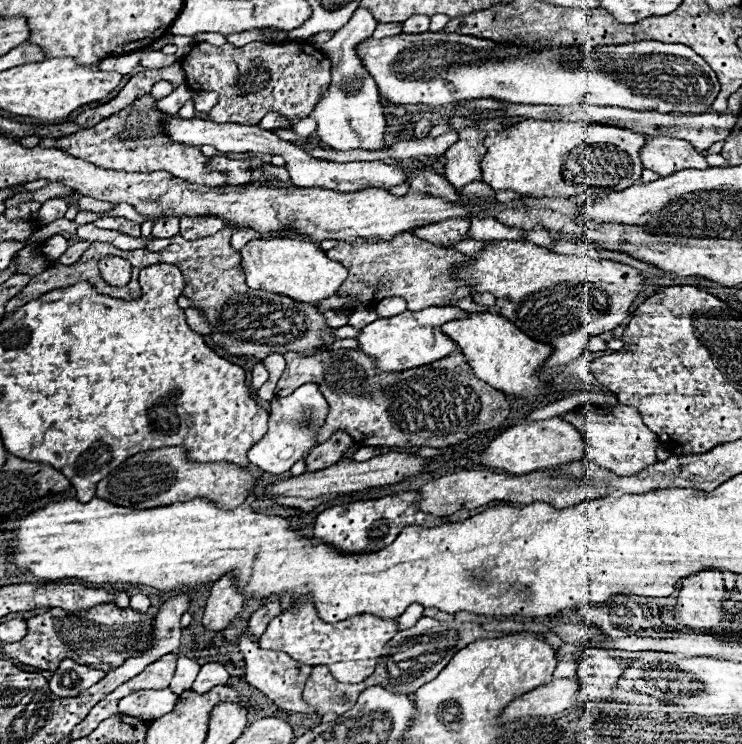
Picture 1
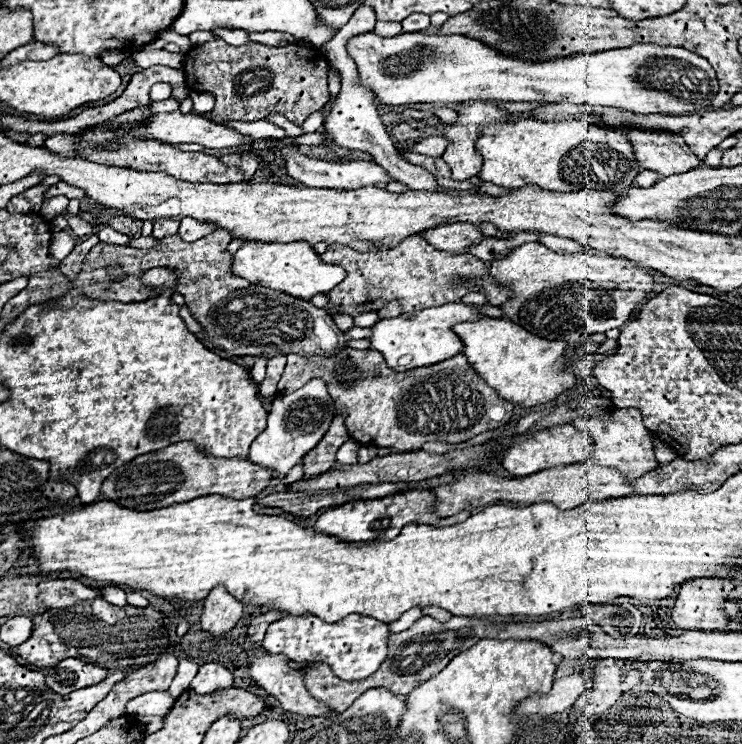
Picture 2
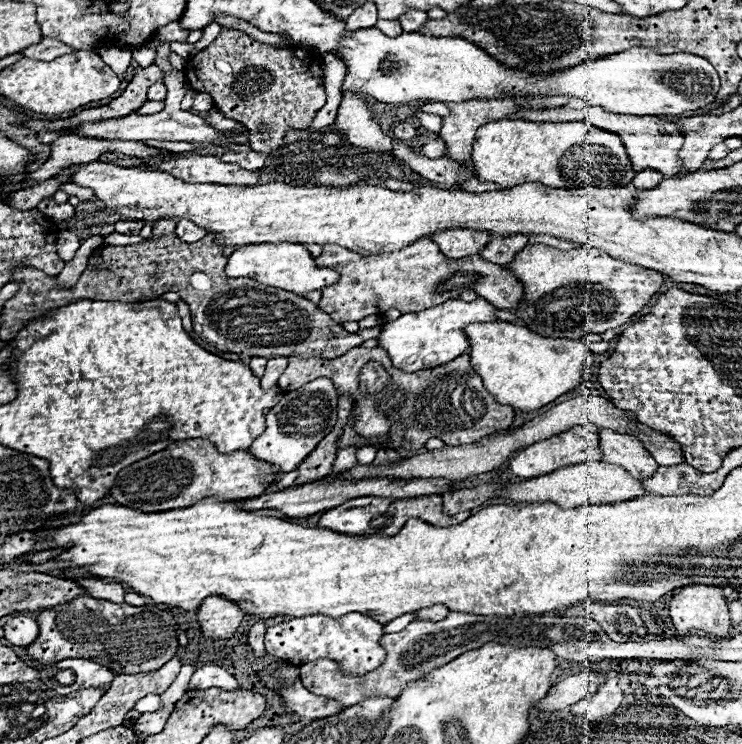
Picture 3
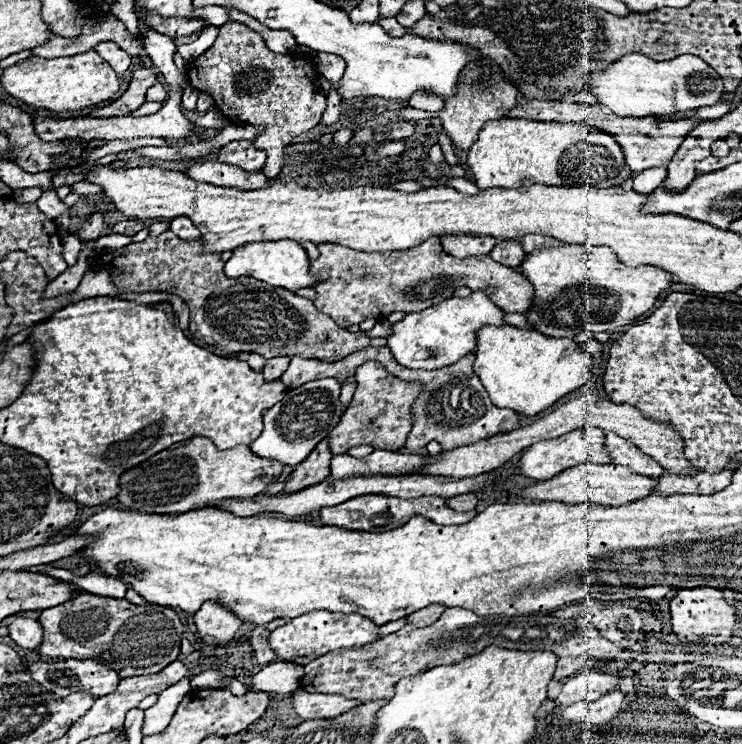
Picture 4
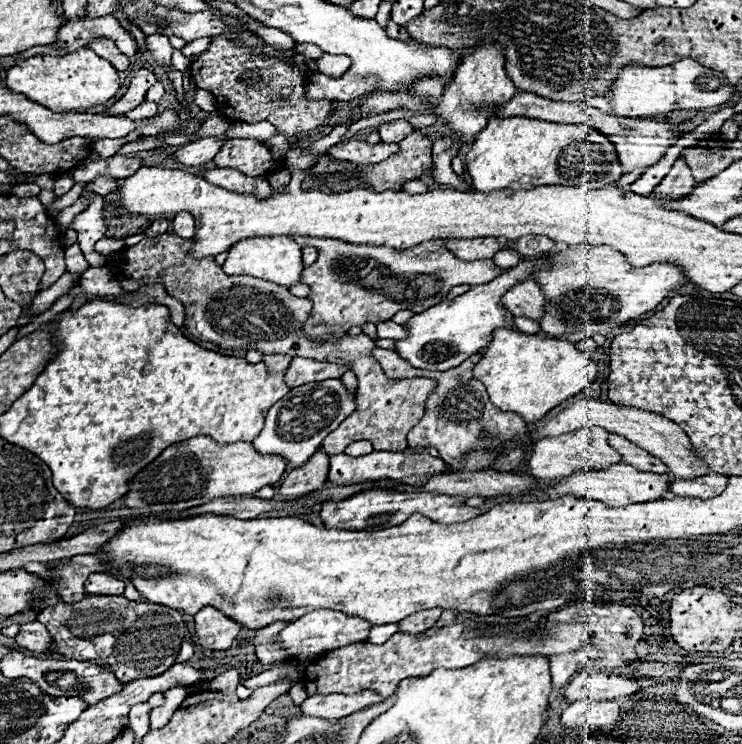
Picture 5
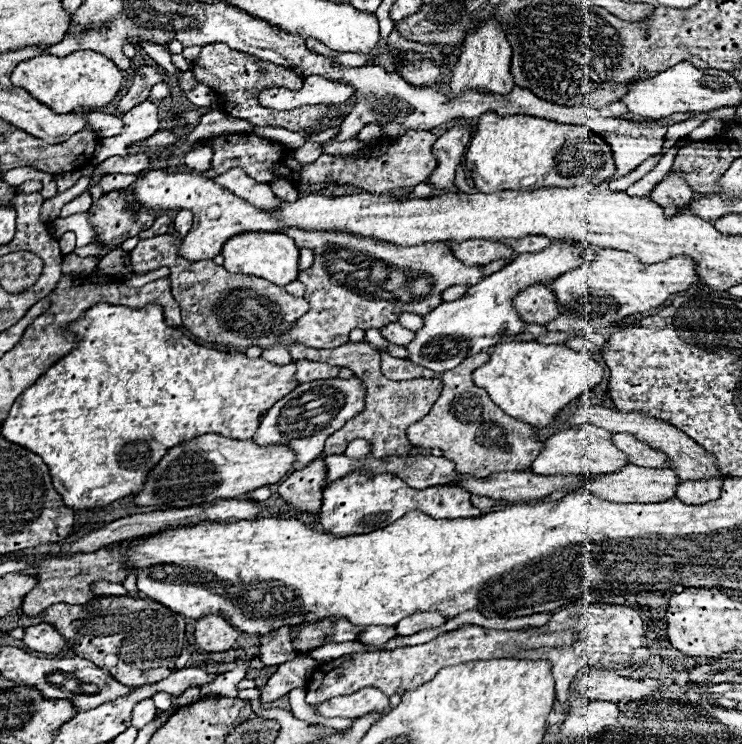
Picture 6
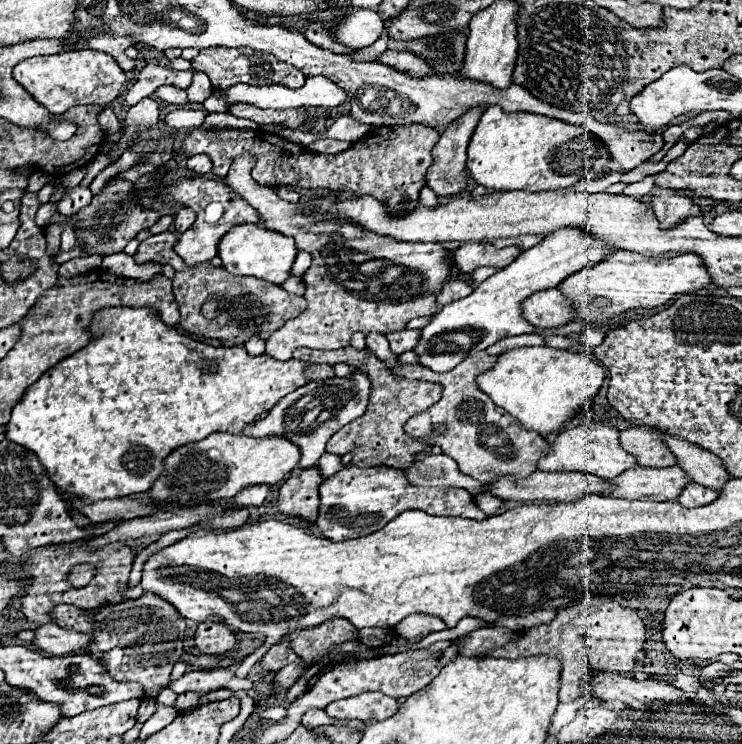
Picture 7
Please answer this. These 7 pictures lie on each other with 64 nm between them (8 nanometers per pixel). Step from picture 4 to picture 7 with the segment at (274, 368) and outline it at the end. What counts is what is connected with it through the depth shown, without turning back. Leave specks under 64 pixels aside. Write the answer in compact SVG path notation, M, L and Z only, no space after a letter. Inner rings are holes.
M238 156L222 182L258 210L266 228L292 236L298 250L306 250L314 258L312 266L302 274L308 308L266 340L266 356L286 362L302 346L336 350L348 346L354 332L388 334L390 330L404 330L406 320L432 316L438 310L436 294L452 280L454 272L458 272L458 280L472 282L472 274L460 272L450 260L450 250L440 242L396 242L388 236L364 232L344 220L308 220L300 214L300 204L280 200L272 188L254 182L250 176L252 166L252 156Z

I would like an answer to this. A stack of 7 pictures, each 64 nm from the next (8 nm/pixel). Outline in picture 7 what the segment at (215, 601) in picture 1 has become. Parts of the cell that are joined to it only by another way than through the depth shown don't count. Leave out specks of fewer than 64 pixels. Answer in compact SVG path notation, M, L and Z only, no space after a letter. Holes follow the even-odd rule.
M200 622L196 630L196 648L202 654L224 654L234 648L236 636L234 632L222 622Z

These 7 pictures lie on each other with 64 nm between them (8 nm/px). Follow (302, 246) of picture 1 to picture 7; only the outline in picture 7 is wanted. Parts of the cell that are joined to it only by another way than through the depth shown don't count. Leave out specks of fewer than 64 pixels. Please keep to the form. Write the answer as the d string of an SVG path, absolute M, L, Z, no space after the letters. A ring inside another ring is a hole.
M252 224L236 226L222 238L222 244L218 246L218 256L222 258L222 266L228 272L238 276L256 276L272 284L282 284L292 276L292 264L296 260L296 254L298 248L294 246L292 236L284 236L274 230L266 230Z

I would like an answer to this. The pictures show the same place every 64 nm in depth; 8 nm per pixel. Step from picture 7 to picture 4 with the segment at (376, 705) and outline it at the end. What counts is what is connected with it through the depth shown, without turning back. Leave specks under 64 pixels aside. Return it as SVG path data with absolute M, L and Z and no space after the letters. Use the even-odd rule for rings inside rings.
M302 688L292 692L292 706L296 714L304 720L312 718L334 718L350 708L358 706L358 700L348 700L344 696L324 696L324 694L308 694Z

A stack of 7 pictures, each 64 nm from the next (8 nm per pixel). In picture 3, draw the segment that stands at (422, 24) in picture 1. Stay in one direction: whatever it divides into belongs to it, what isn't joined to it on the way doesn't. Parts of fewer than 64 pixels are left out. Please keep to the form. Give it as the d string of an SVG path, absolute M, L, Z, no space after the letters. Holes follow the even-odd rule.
M408 10L408 12L402 16L400 24L402 24L404 32L418 32L418 28L420 28L422 24L426 24L426 20L428 20L426 12L422 12L422 10Z

